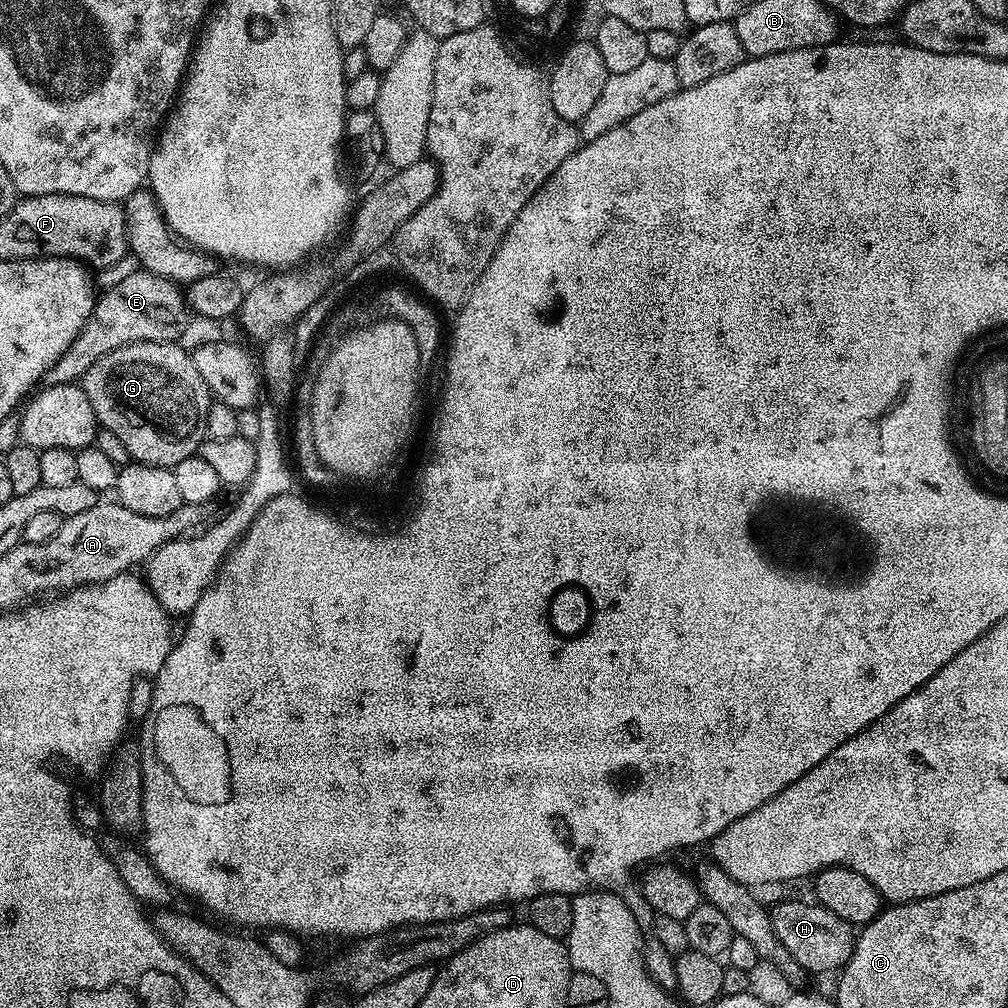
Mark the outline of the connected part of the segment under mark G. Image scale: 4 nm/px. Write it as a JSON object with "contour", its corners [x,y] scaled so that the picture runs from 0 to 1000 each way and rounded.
{"contour":[[[148,337],[126,341],[99,353],[97,359],[93,359],[93,363],[89,363],[89,367],[85,367],[81,374],[83,390],[85,395],[89,395],[89,403],[93,403],[98,424],[102,428],[104,425],[112,429],[116,438],[131,451],[128,453],[136,460],[172,465],[177,458],[181,458],[181,454],[195,451],[206,432],[204,415],[212,394],[204,379],[200,379],[200,371],[196,371],[188,346],[179,343],[175,339],[158,341]]]}

